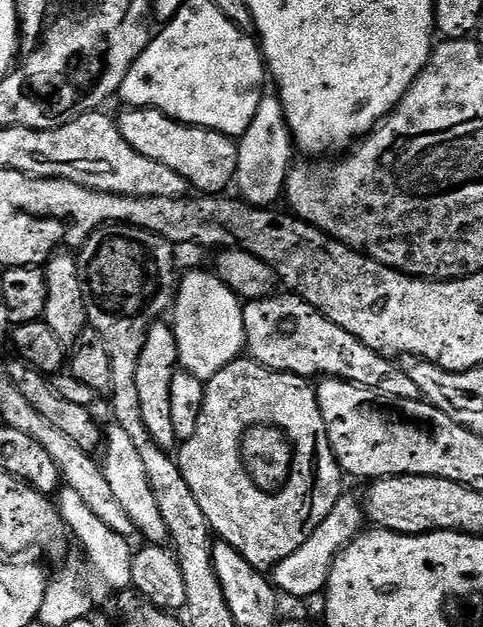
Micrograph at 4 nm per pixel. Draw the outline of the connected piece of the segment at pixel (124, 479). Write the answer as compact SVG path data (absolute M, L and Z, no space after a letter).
M116 423L110 424L103 433L103 468L107 483L111 483L111 492L119 499L119 507L127 511L131 523L135 523L138 534L149 543L165 543L170 540L167 523L159 513L159 503L155 503L155 491L151 491L151 483L147 483L147 467L143 467L143 458L135 451L135 443L123 427Z

